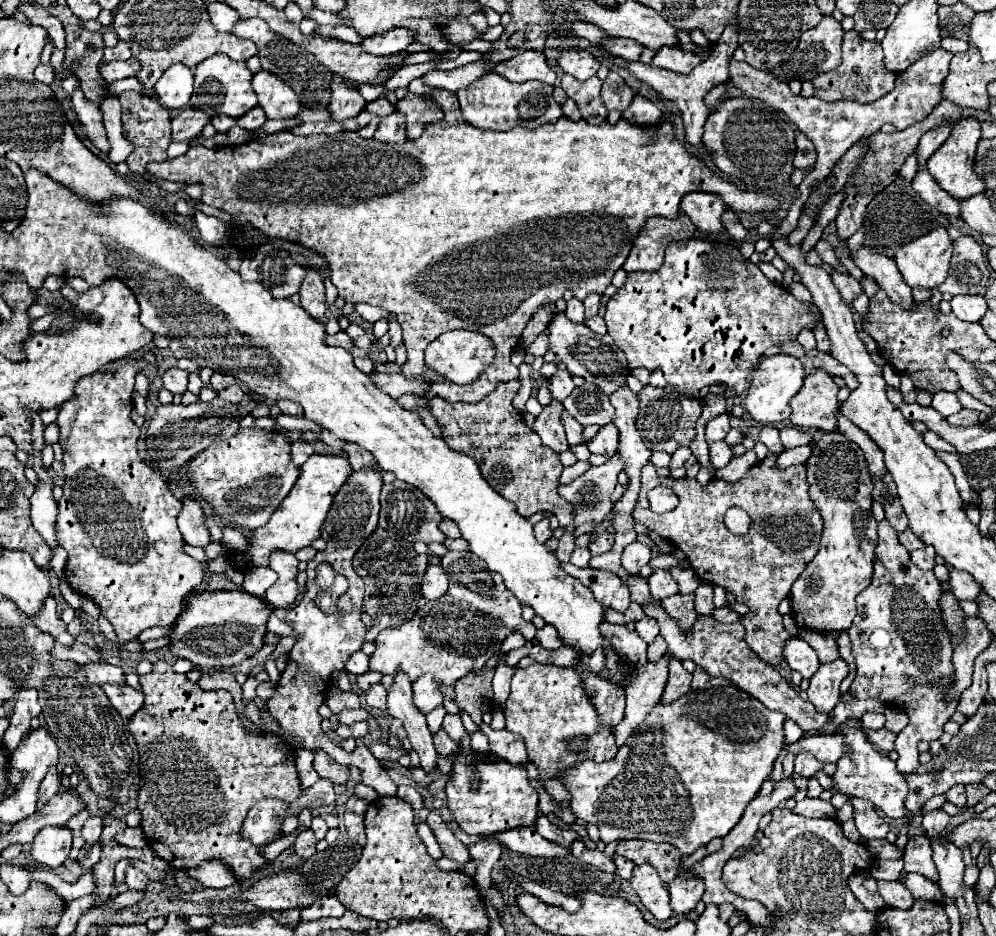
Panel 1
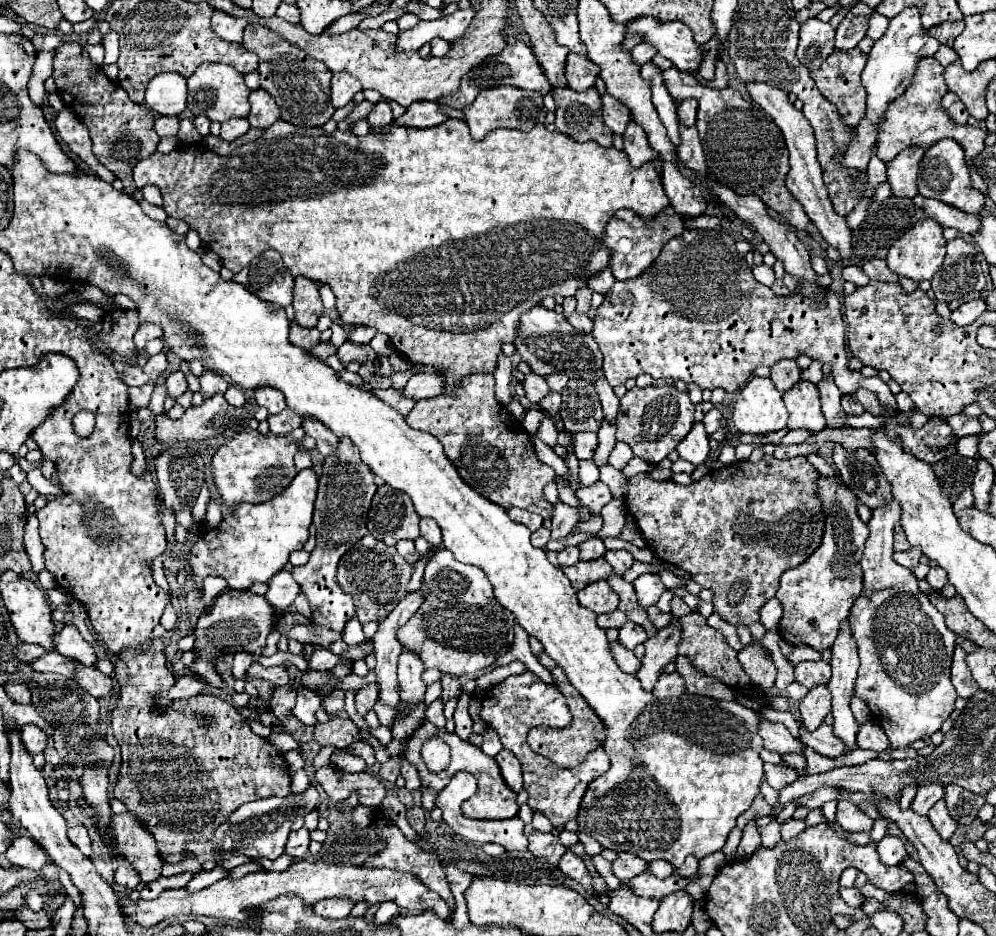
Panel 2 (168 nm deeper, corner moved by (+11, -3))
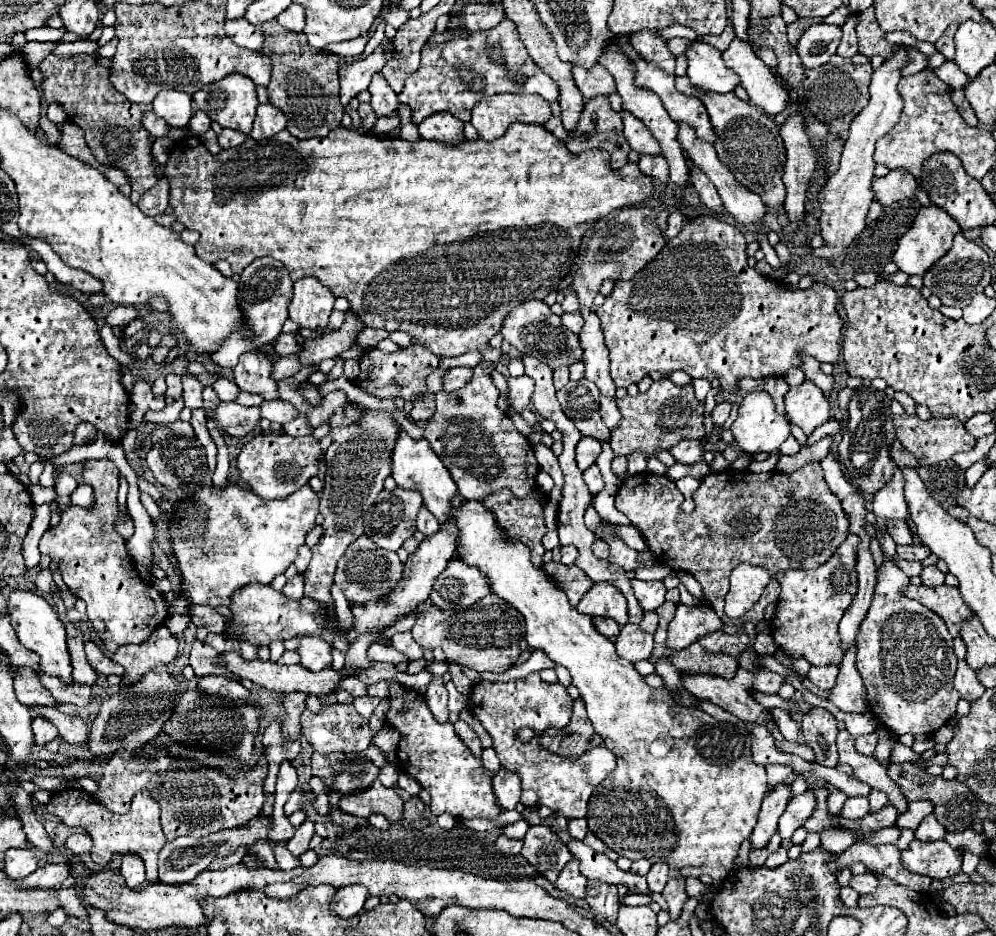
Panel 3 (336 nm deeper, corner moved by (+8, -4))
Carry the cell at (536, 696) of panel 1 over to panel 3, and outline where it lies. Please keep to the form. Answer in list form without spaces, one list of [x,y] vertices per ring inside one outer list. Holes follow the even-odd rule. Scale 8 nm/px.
[[[539,672],[529,674],[525,680],[489,682],[481,680],[473,686],[469,698],[469,710],[483,724],[493,738],[493,750],[501,766],[521,778],[521,804],[529,808],[547,806],[555,814],[565,818],[585,818],[587,802],[595,786],[613,770],[615,756],[605,745],[591,748],[580,756],[562,757],[541,748],[541,734],[549,728],[563,728],[569,724],[573,714],[573,698],[561,684],[545,684]],[[529,726],[537,736],[523,744],[515,738],[517,730]]]

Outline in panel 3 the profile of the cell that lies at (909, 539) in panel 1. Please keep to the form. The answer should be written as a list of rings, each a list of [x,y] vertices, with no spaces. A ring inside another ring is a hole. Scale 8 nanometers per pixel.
[[[887,520],[887,530],[895,544],[913,544],[913,534],[903,520]]]

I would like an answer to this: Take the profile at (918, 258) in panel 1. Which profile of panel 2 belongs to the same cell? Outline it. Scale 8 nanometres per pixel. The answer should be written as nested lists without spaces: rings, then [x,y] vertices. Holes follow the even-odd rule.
[[[924,219],[924,221],[918,221],[898,241],[894,241],[894,245],[890,247],[890,251],[886,255],[886,263],[888,263],[890,271],[894,271],[896,275],[902,275],[902,277],[908,277],[908,279],[920,283],[924,279],[930,279],[940,269],[944,255],[946,255],[946,241],[942,237],[942,225],[934,219]]]

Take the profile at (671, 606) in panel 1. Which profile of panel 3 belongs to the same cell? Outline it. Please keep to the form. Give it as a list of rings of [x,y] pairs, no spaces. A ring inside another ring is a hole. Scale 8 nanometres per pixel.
[[[645,612],[643,620],[639,622],[639,628],[649,632],[649,634],[653,634],[655,628],[657,628],[657,612]]]

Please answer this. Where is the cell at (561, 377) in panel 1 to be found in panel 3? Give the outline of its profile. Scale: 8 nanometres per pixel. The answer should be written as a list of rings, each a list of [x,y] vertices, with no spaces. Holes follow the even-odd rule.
[[[527,376],[507,380],[507,398],[517,414],[521,414],[529,406],[531,394],[533,394],[533,380],[529,380]]]

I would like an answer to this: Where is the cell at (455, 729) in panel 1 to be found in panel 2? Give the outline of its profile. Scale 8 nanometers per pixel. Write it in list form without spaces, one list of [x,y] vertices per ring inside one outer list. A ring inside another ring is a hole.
[[[436,699],[432,705],[428,705],[426,707],[426,719],[430,721],[430,723],[434,723],[438,729],[442,729],[444,725],[446,725],[446,719],[444,719],[444,715],[442,715],[442,709],[444,709],[444,705]]]

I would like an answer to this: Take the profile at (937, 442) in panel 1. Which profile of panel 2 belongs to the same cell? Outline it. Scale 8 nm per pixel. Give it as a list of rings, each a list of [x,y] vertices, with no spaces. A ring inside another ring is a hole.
[[[962,437],[958,439],[958,445],[956,445],[956,453],[964,455],[964,457],[974,457],[978,453],[978,437]]]

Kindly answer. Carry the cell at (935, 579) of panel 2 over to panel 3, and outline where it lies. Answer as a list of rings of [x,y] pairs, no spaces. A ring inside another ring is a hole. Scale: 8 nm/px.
[[[925,566],[919,578],[921,578],[921,580],[923,580],[923,584],[925,584],[925,586],[929,586],[929,588],[941,586],[941,584],[945,582],[945,576],[943,576],[943,572],[941,572],[937,566]]]

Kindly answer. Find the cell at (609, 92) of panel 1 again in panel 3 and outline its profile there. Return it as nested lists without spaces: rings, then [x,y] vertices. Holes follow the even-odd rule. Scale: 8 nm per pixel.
[[[627,110],[621,112],[623,116],[623,124],[625,124],[625,138],[629,142],[629,146],[633,150],[637,150],[639,154],[651,154],[651,156],[661,156],[661,146],[659,142],[653,138],[653,134],[647,130],[647,126],[637,120],[635,116],[631,116]]]

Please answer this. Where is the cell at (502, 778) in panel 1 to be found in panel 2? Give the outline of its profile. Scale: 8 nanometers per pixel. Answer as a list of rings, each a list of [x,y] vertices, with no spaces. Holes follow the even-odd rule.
[[[426,721],[426,723],[422,723],[422,727],[418,727],[418,731],[414,731],[414,735],[410,737],[408,749],[406,749],[404,757],[418,767],[418,775],[420,775],[424,787],[426,787],[424,793],[422,793],[422,805],[424,805],[424,807],[426,807],[426,803],[434,803],[434,791],[444,789],[444,787],[448,785],[448,781],[452,779],[454,773],[458,773],[458,771],[468,771],[468,773],[472,773],[472,775],[478,779],[478,791],[476,791],[468,801],[462,803],[462,815],[466,815],[466,817],[470,817],[470,819],[512,819],[512,817],[518,815],[516,793],[506,785],[506,781],[504,781],[504,777],[502,777],[502,773],[500,773],[500,767],[498,767],[496,759],[494,759],[494,757],[488,757],[480,747],[474,747],[474,745],[470,745],[468,741],[458,739],[456,733],[448,733],[446,729],[438,729],[438,727],[434,727],[432,723]],[[432,737],[440,737],[440,739],[442,739],[444,743],[448,743],[450,749],[452,749],[452,761],[450,761],[450,765],[448,765],[444,771],[440,771],[440,773],[428,771],[428,767],[426,767],[422,755],[420,755],[422,743],[428,741],[428,739],[432,739]]]

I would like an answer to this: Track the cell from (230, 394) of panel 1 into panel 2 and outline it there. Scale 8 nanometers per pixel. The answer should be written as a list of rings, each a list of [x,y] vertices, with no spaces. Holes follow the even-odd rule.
[[[234,385],[228,387],[228,391],[224,393],[224,397],[228,399],[230,405],[236,405],[236,407],[242,407],[242,405],[246,403],[246,397],[244,397],[242,389],[238,389],[238,387],[234,387]]]

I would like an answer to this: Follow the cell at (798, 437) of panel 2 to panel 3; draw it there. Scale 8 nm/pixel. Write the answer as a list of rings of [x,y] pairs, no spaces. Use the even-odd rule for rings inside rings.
[[[827,420],[823,426],[819,426],[819,428],[807,438],[807,444],[815,444],[819,438],[831,436],[831,434],[837,434],[837,432],[841,432],[841,422],[839,422],[839,420]]]

